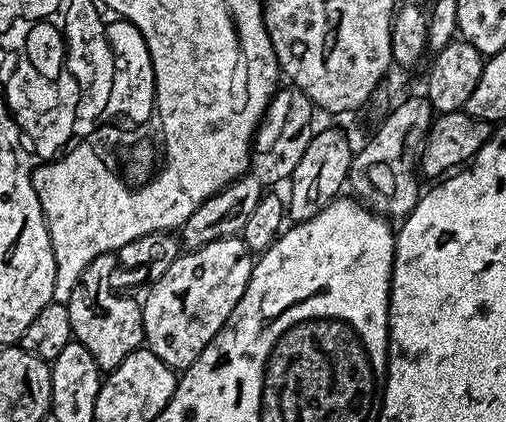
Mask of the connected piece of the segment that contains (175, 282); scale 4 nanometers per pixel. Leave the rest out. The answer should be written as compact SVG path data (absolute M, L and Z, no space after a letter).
M241 237L216 239L194 251L178 255L175 262L161 277L151 283L149 296L143 299L141 312L145 326L145 343L168 367L189 367L223 329L227 317L239 305L239 297L251 281L254 252Z

